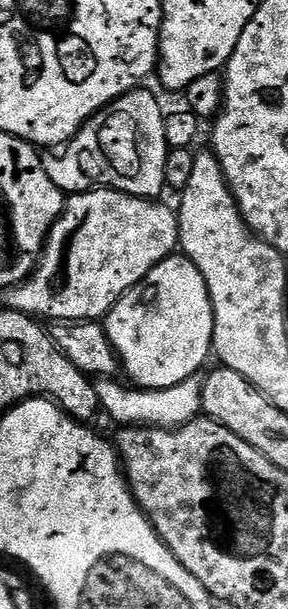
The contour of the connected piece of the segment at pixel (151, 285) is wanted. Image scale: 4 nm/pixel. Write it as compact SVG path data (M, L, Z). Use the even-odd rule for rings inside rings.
M167 257L109 309L103 325L134 387L171 388L194 377L197 369L211 358L213 305L207 280L203 280L203 272L195 268L190 258Z

